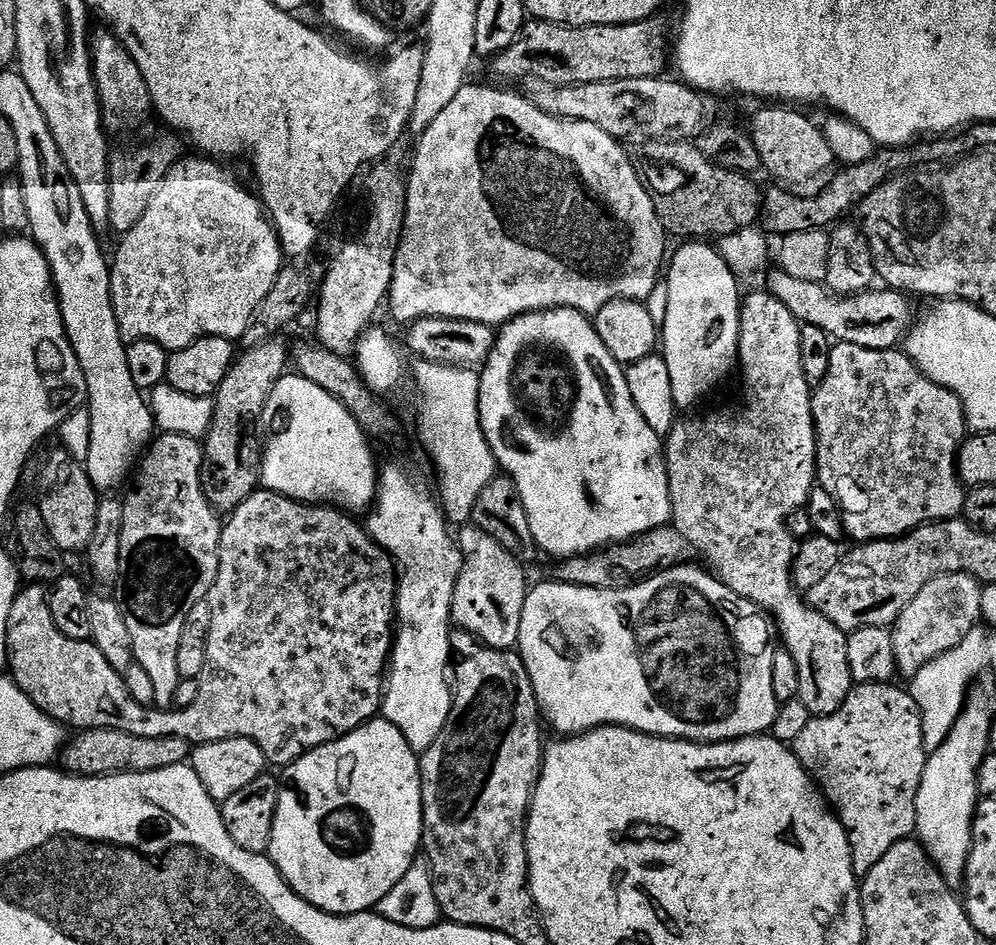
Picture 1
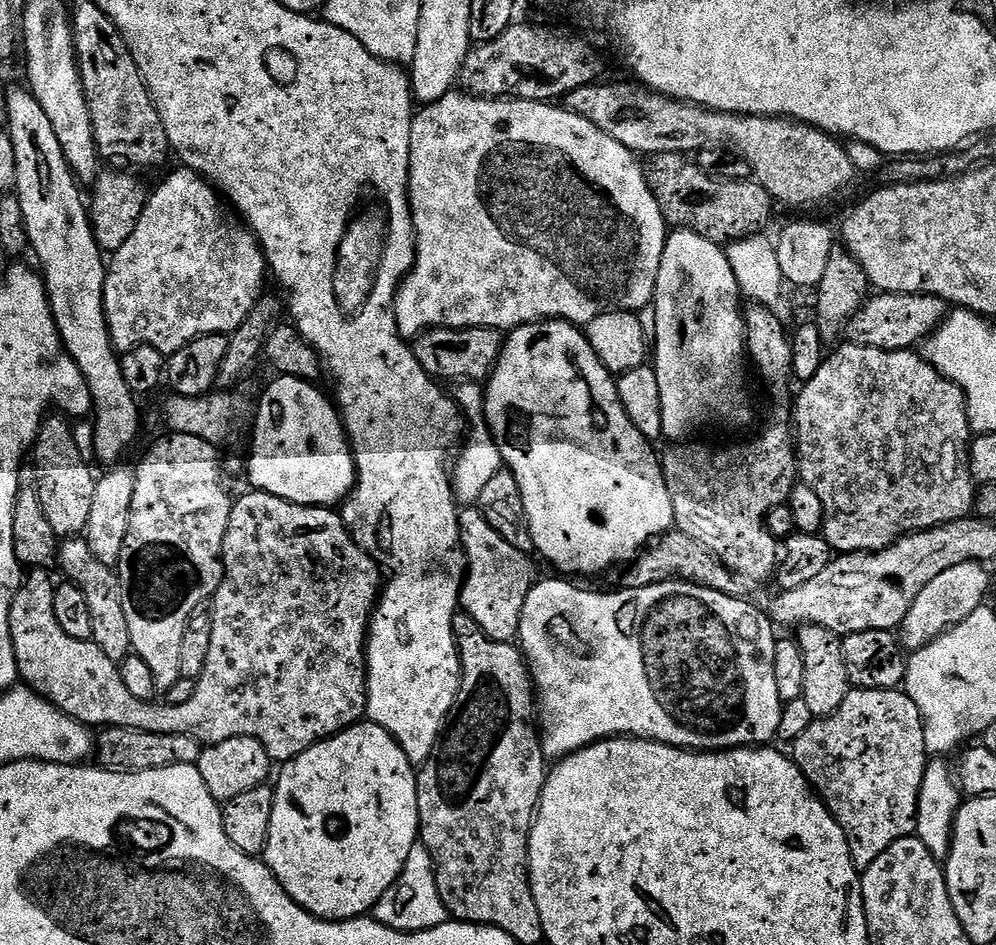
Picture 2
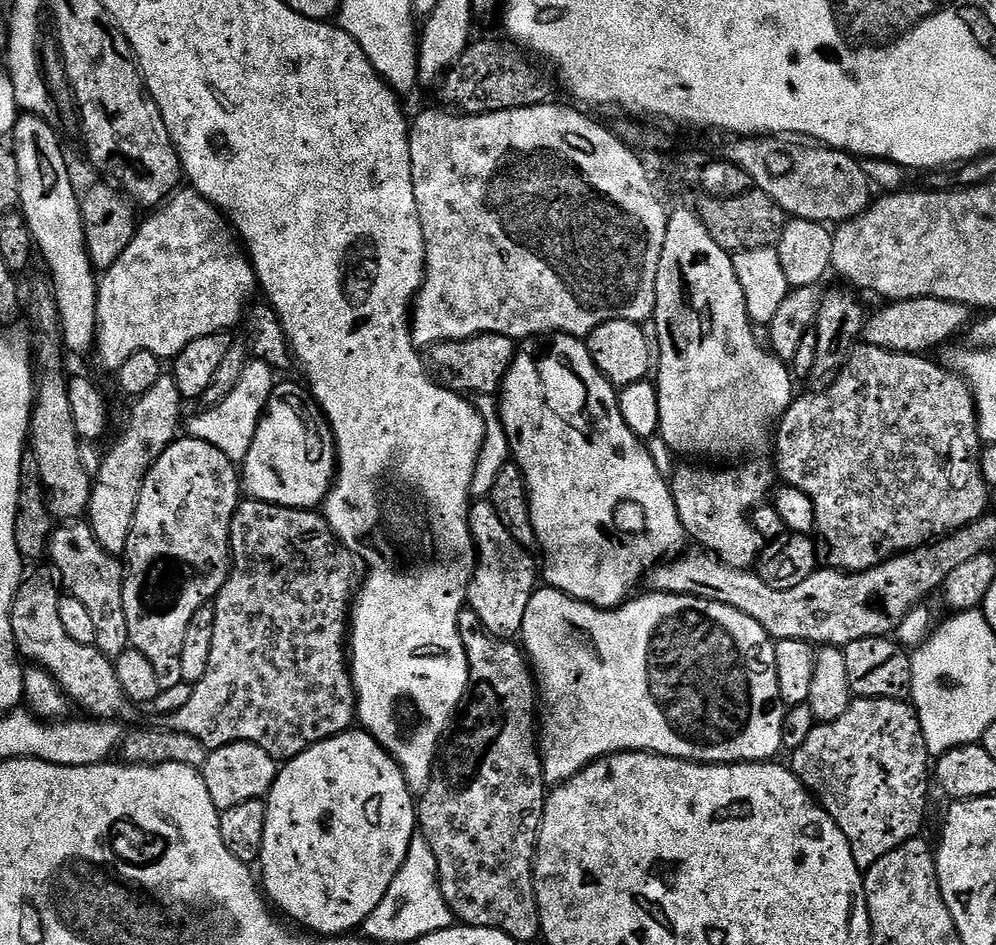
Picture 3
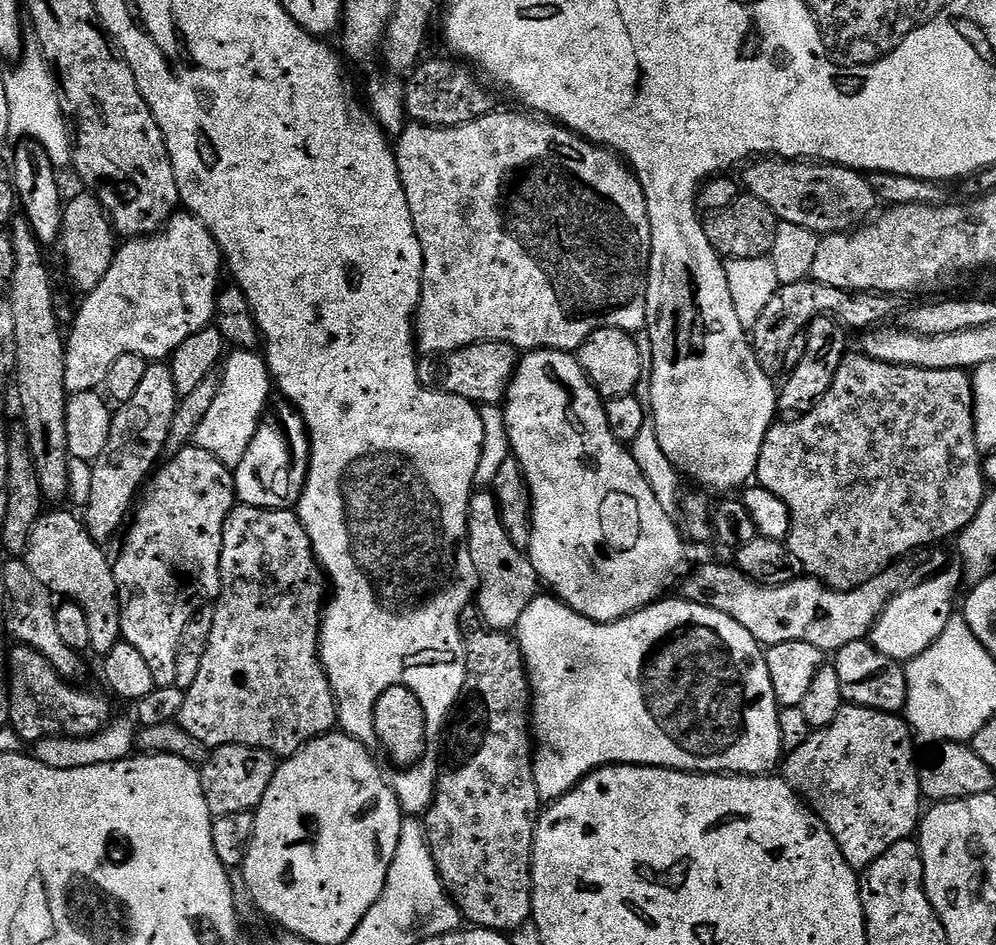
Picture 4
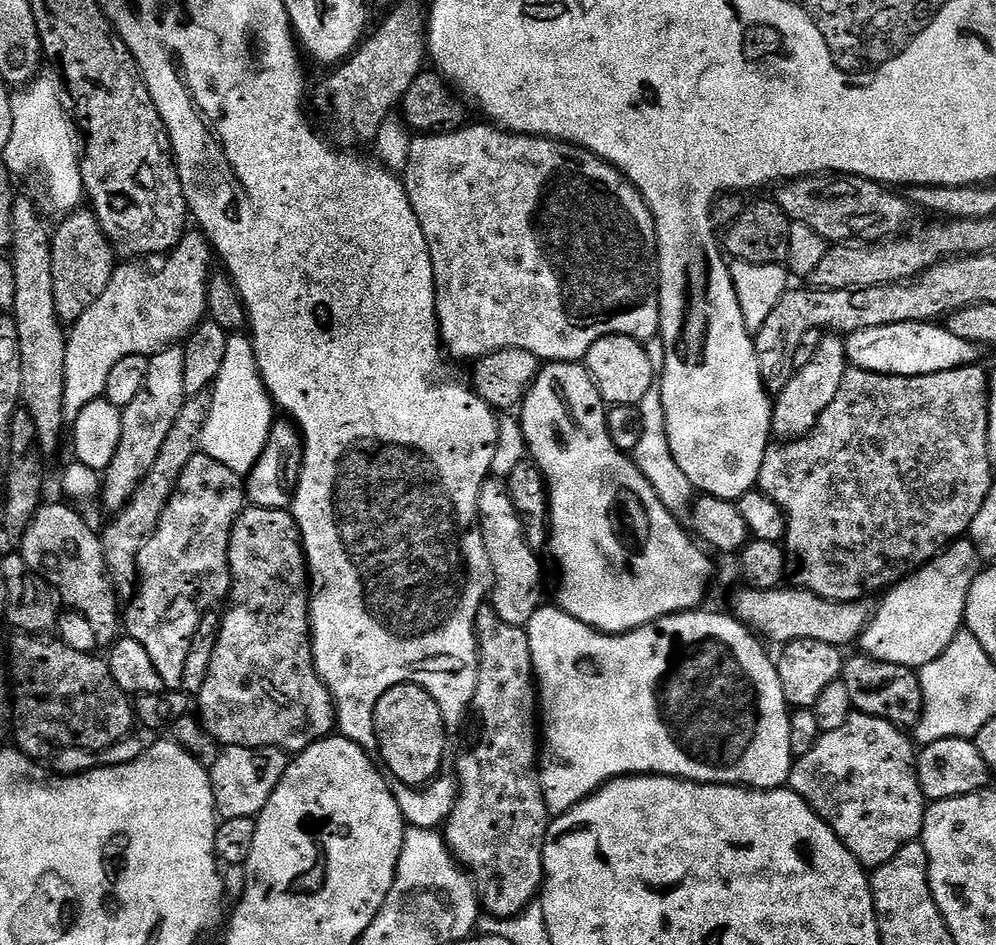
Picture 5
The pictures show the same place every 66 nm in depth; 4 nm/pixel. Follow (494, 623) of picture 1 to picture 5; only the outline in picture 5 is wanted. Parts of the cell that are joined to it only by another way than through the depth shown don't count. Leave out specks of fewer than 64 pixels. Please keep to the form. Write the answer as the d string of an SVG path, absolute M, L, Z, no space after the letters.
M503 479L485 480L478 494L478 536L482 541L486 560L488 556L492 572L496 575L496 593L493 596L491 593L490 600L497 616L508 624L527 625L529 618L541 607L540 587L544 584L544 576L540 573L537 549L531 548L524 536L520 516Z

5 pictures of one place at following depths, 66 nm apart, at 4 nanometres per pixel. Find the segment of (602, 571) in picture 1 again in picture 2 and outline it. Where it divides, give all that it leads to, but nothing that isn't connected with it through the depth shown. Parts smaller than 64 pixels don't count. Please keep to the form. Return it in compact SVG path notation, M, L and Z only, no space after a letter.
M679 530L665 532L655 542L649 543L648 547L623 569L623 572L625 589L645 588L671 580L685 580L691 584L706 586L710 590L718 590L727 596L740 596L742 592L741 577L731 572L713 552L706 550L702 542L694 542L694 538Z

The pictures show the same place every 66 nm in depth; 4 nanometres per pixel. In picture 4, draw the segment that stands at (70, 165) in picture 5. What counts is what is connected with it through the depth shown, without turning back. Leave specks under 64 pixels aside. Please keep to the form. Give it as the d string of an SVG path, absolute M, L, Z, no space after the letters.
M25 39L24 55L13 68L16 69L4 76L6 98L9 99L9 112L12 115L11 127L16 132L20 131L21 137L31 138L43 145L53 164L71 165L74 160L74 136L66 119L59 79L50 67L50 61L45 56L39 39Z

